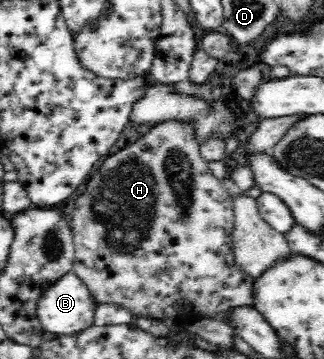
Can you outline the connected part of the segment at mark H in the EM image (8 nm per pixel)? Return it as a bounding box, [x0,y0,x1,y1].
[70,123,256,327]

